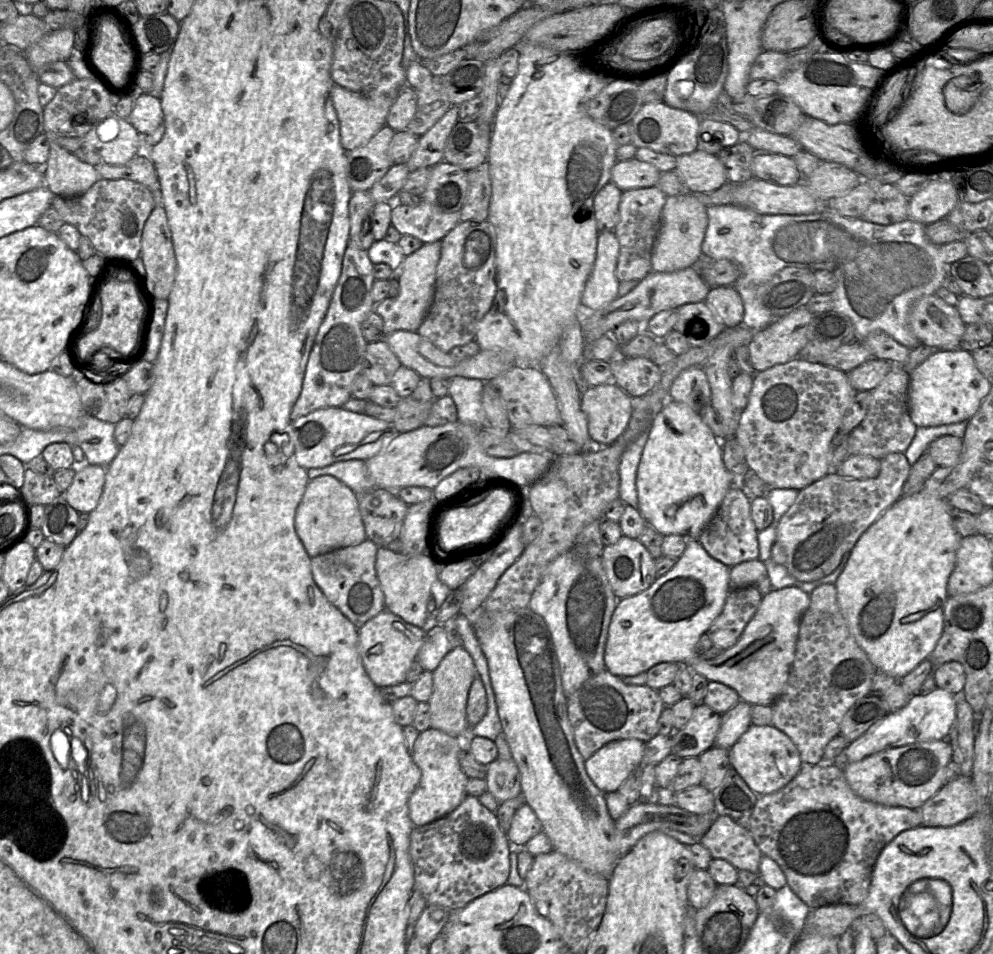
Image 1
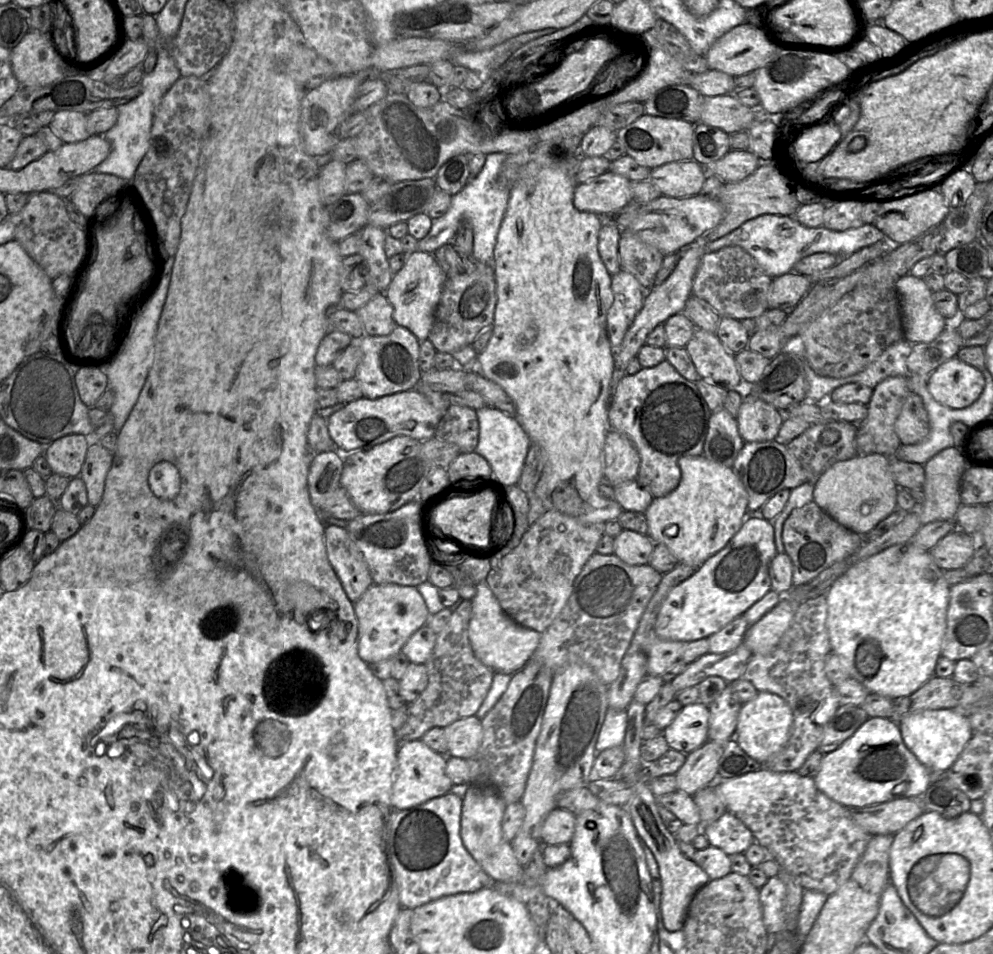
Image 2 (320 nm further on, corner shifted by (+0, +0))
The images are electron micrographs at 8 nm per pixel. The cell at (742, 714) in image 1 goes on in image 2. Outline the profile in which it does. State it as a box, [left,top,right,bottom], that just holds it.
[676,740,724,796]

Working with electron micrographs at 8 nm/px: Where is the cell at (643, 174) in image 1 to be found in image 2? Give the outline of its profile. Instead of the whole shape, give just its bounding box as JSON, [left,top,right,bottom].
[574,171,633,215]

